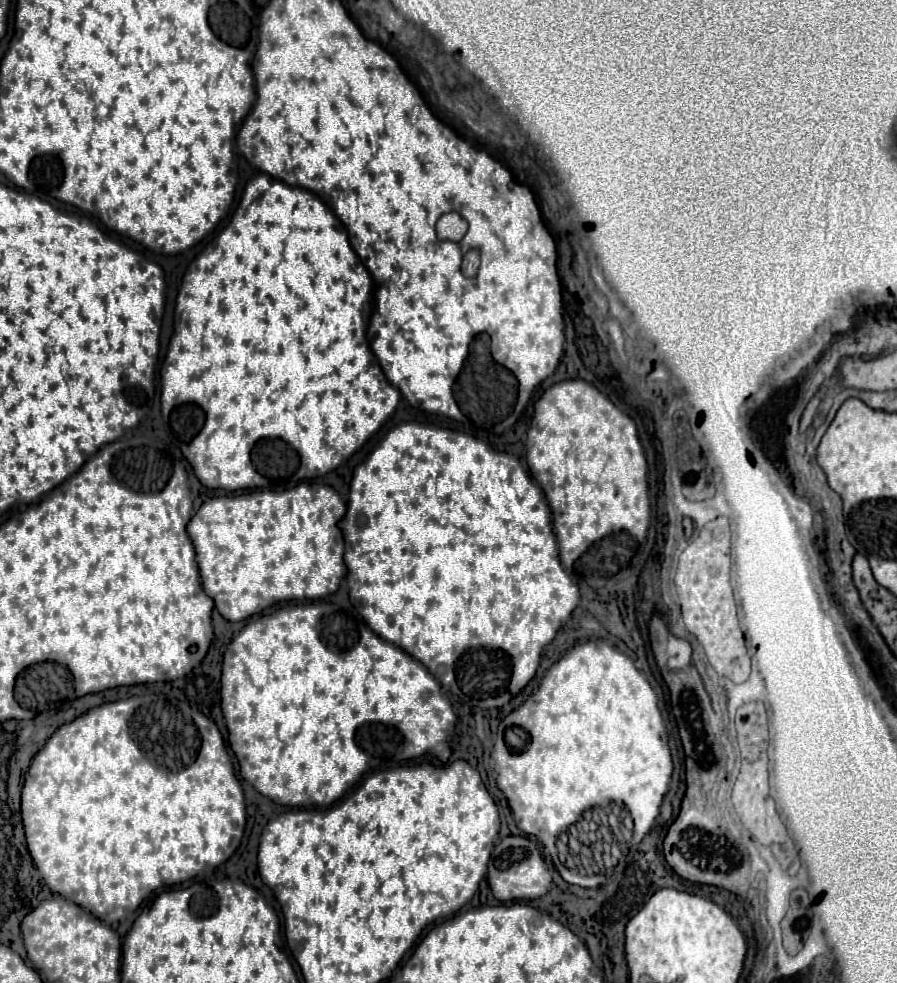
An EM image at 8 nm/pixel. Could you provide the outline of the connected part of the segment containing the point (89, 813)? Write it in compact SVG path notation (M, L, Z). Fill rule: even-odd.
M174 692L144 694L144 696L132 696L126 700L108 702L88 710L86 714L74 718L68 724L62 724L46 740L44 748L32 758L32 764L24 778L20 810L22 810L24 832L26 832L26 844L34 860L34 866L44 878L44 882L52 888L52 892L68 900L74 900L76 904L82 904L82 908L86 908L90 914L94 914L96 918L108 924L112 924L112 920L122 920L128 912L134 912L150 892L190 880L198 872L202 872L206 866L218 866L226 862L238 848L240 838L244 834L244 826L246 826L242 786L234 778L218 726L212 720L206 720L206 716L198 712L198 708L190 708L190 704L182 700L182 696L174 696Z

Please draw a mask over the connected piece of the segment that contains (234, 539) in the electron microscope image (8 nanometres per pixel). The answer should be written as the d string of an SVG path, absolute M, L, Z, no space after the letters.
M302 482L284 492L256 490L206 500L186 526L196 548L196 562L204 592L214 600L218 612L230 622L246 620L248 616L282 600L316 600L334 594L346 574L344 540L336 526L344 514L346 504L336 490L318 482Z

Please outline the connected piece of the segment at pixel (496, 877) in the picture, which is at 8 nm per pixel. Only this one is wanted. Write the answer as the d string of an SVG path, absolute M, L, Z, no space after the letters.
M506 836L494 846L494 852L492 852L492 858L488 864L488 884L490 884L492 894L500 902L534 900L548 892L548 888L552 884L552 876L542 860L538 844L532 838Z

